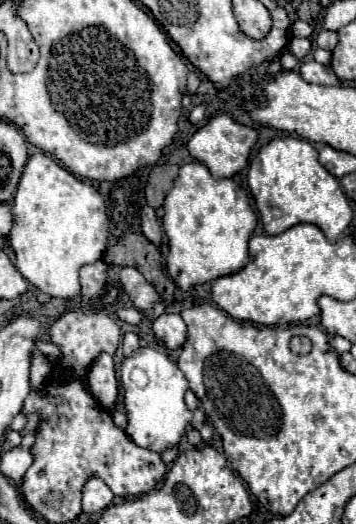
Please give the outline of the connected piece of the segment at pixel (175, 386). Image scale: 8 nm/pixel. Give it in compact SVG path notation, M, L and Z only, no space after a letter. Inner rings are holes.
M141 347L133 357L127 357L121 365L123 405L127 409L127 435L143 449L163 453L179 445L191 423L193 413L185 405L187 379L179 367L161 351L153 347Z

